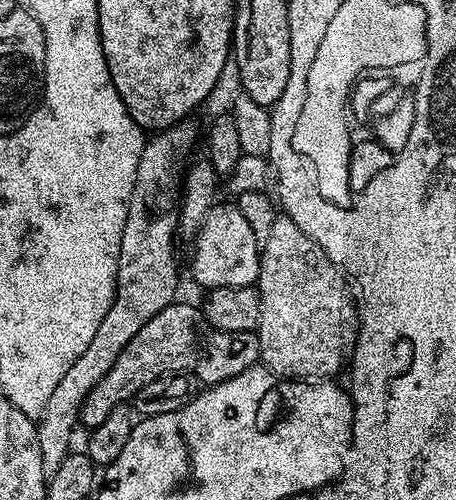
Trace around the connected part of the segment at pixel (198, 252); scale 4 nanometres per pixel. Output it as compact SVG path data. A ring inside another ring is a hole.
M215 203L198 228L197 236L193 237L194 257L190 260L190 272L194 280L203 290L211 290L216 287L248 287L257 285L258 271L260 270L260 241L256 234L252 234L252 226L244 219L244 214L233 204Z

